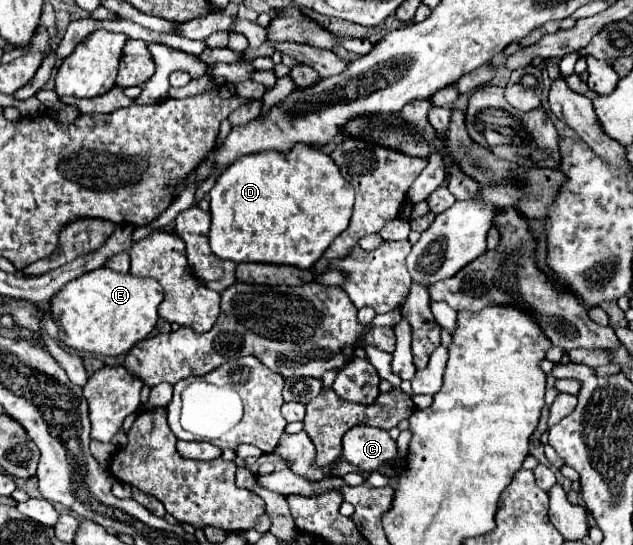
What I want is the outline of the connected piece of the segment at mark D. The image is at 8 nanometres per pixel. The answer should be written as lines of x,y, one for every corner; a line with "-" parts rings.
298,145
294,151
276,153
264,151
238,159
234,167
228,167
210,189
210,247
216,257
230,259
234,263
274,263
294,265
310,269
332,241
348,229
354,205
354,189
340,175
330,155
320,149

